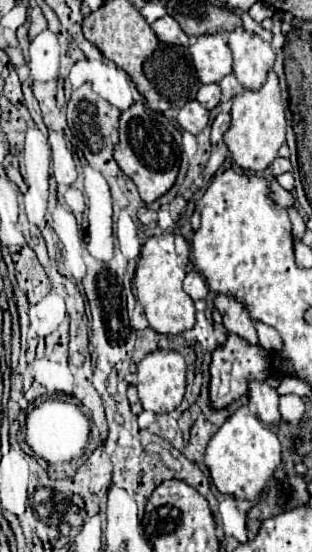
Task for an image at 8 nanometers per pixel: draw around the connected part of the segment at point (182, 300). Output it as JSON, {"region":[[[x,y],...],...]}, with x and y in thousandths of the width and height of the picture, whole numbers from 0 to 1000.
{"region":[[[519,422],[487,426],[449,458],[429,516],[436,542],[462,556],[462,571],[481,592],[513,607],[564,607],[622,592],[622,545],[583,527],[583,509],[596,498],[596,476],[609,473],[609,444],[583,426]]]}

